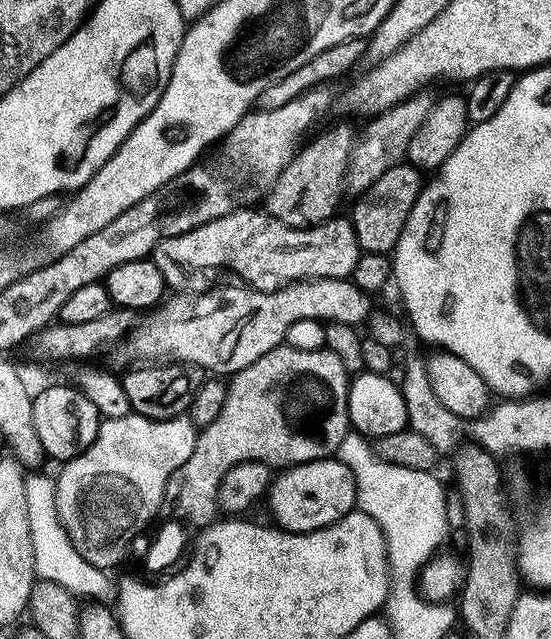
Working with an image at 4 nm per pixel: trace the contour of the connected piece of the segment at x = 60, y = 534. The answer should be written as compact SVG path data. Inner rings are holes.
M33 471L25 478L25 490L27 491L27 519L31 523L31 543L33 544L33 554L35 555L34 574L42 581L50 581L59 587L63 587L69 593L78 599L92 599L97 603L109 603L115 597L115 585L111 580L110 574L103 569L96 569L71 543L67 531L59 517L59 507L57 506L57 483L52 476L41 473L42 471Z

